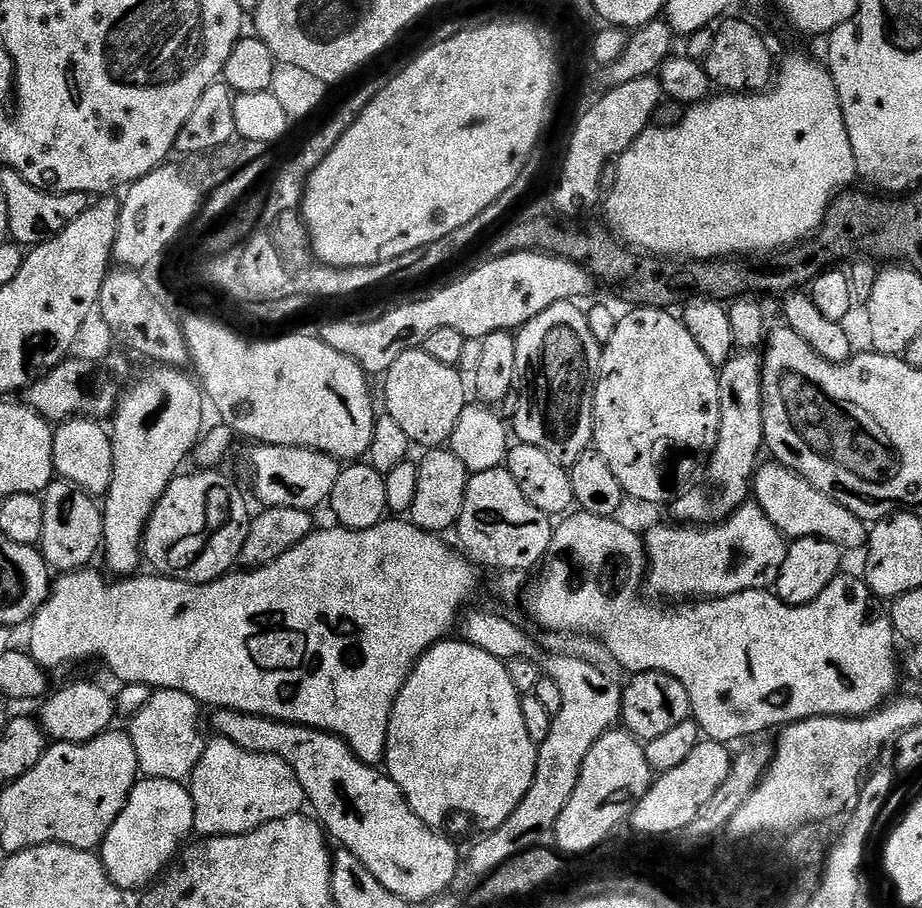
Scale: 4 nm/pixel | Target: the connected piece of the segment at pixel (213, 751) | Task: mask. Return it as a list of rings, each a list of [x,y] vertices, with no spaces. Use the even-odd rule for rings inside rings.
[[[223,738],[207,741],[201,760],[190,777],[194,802],[194,829],[201,837],[241,836],[266,822],[297,815],[306,801],[298,774],[282,758],[265,752],[242,750]]]

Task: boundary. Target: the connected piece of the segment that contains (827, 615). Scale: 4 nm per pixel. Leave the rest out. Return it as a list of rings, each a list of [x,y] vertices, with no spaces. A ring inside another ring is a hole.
[[[573,511],[565,515],[555,525],[552,534],[552,545],[548,548],[546,564],[549,564],[554,571],[568,572],[573,568],[580,576],[544,576],[536,584],[532,592],[532,612],[536,620],[544,628],[552,632],[573,632],[574,635],[584,635],[584,638],[591,638],[593,641],[603,644],[605,653],[613,656],[628,674],[637,672],[661,672],[670,674],[670,678],[678,678],[682,686],[686,686],[686,694],[690,694],[690,706],[692,707],[691,719],[700,726],[701,733],[709,740],[721,742],[733,742],[740,740],[743,736],[756,736],[767,728],[779,730],[786,724],[793,724],[806,718],[815,716],[870,716],[873,712],[884,707],[886,701],[893,695],[896,688],[896,644],[898,637],[892,629],[892,617],[880,612],[872,612],[874,597],[868,585],[864,583],[859,575],[847,576],[841,574],[814,598],[814,602],[803,604],[797,608],[791,606],[775,606],[776,608],[764,608],[765,589],[755,588],[738,594],[721,596],[719,598],[704,598],[699,602],[684,602],[679,606],[668,606],[663,608],[660,604],[647,604],[640,597],[642,592],[642,573],[646,568],[646,553],[641,533],[631,532],[624,524],[619,524],[619,519],[611,516],[599,516],[589,512]]]

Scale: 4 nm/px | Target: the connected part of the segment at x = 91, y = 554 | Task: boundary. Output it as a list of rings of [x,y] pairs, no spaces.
[[[63,478],[53,479],[43,493],[42,538],[38,545],[53,573],[78,572],[101,555],[104,546],[104,514],[101,505],[76,484]]]

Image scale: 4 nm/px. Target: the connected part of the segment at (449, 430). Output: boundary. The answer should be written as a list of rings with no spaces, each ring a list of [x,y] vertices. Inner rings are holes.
[[[423,347],[406,350],[383,373],[384,408],[383,411],[411,440],[413,445],[421,449],[438,448],[447,445],[454,434],[454,426],[458,426],[458,418],[466,403],[464,397],[465,377],[459,367],[443,364],[430,358]]]

